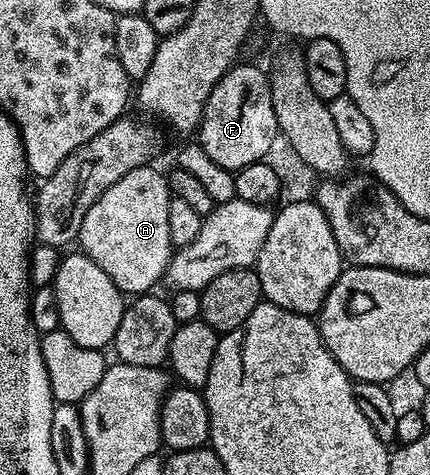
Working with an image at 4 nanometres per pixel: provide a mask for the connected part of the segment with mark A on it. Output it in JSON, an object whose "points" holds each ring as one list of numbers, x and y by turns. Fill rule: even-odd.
{"points":[[152,167,135,168,130,170,130,174,126,174,126,178,118,178,118,182,114,182,114,186,110,186,110,190,106,190,98,198,98,202,94,202,94,206,90,206,78,237,79,247,84,255,98,262,125,294,151,293,155,289,152,287,167,277,168,263,174,255,170,232,170,206,174,193,169,177]]}

